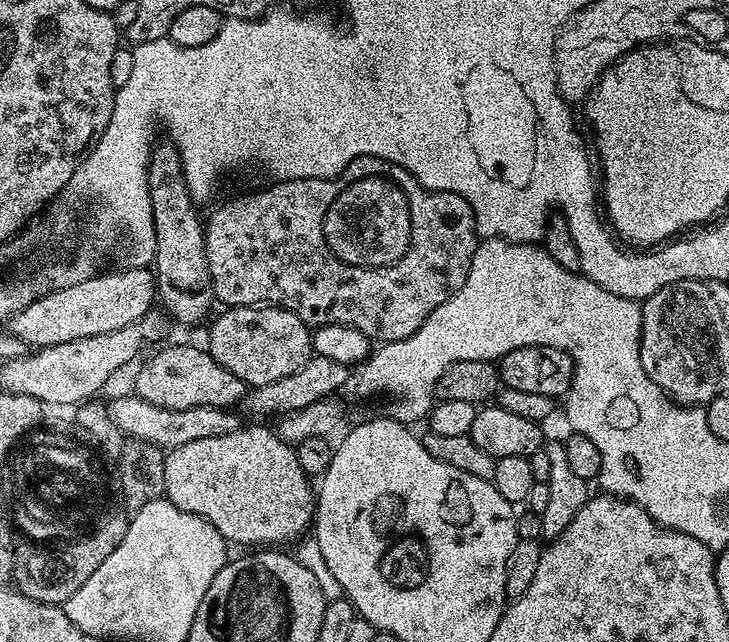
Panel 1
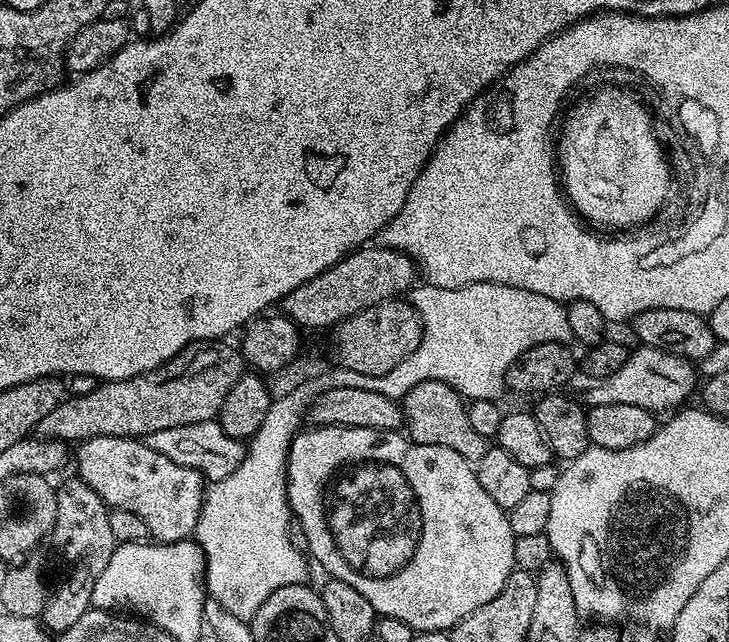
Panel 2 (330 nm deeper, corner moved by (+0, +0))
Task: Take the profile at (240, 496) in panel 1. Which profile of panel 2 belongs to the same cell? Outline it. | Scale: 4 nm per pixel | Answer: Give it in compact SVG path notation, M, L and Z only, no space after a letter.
M99 436L83 441L75 449L74 460L80 467L79 479L95 495L101 496L109 509L130 510L146 522L149 537L161 544L189 539L198 526L204 505L206 481L192 468L170 462L166 454L150 450L143 439L130 436Z

